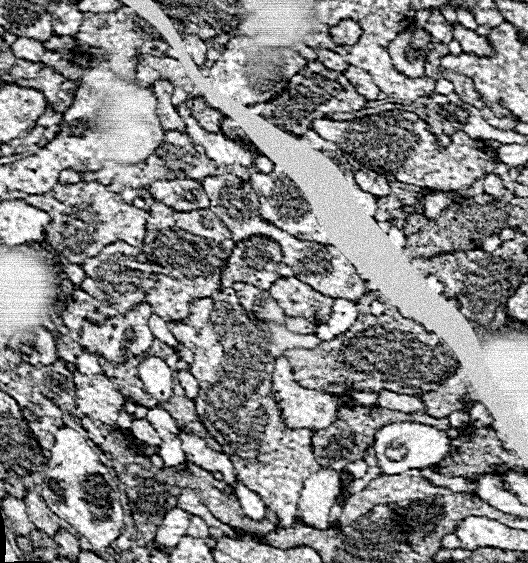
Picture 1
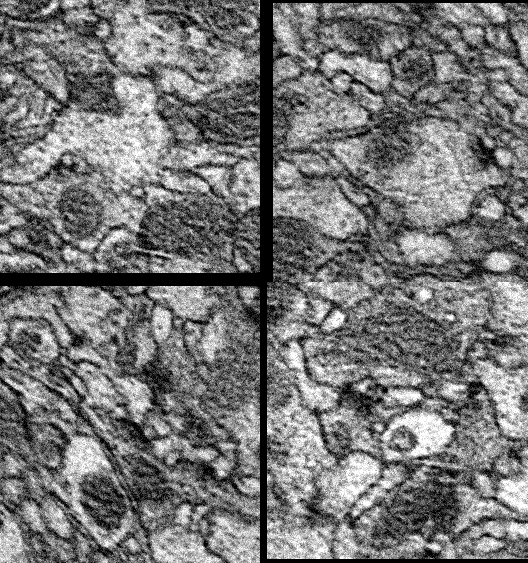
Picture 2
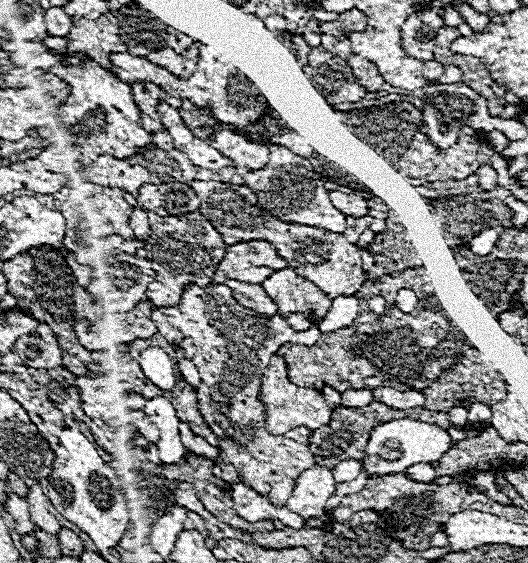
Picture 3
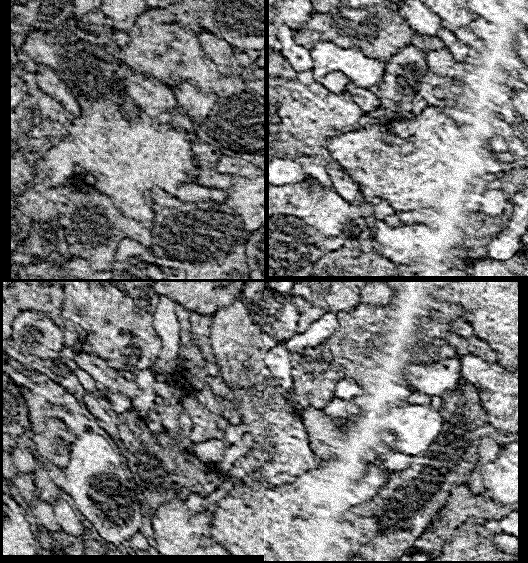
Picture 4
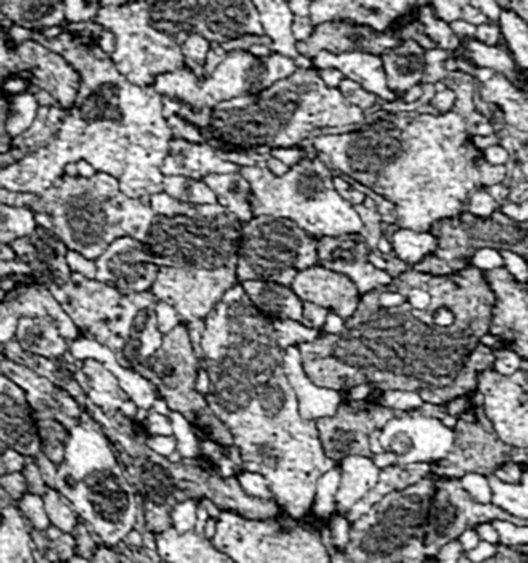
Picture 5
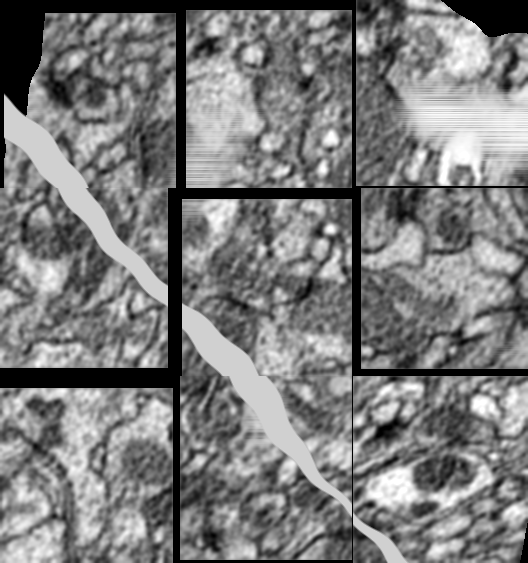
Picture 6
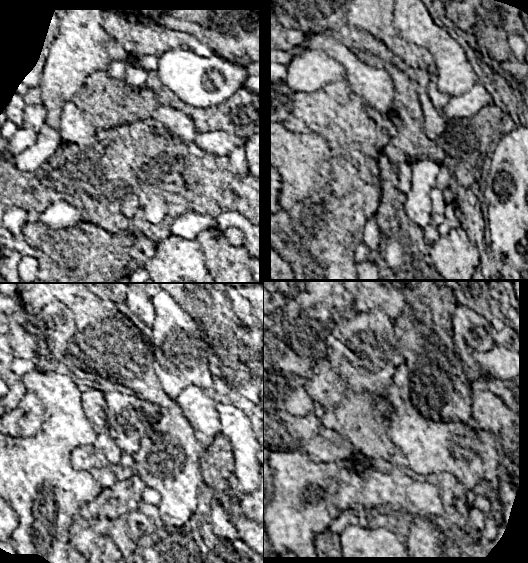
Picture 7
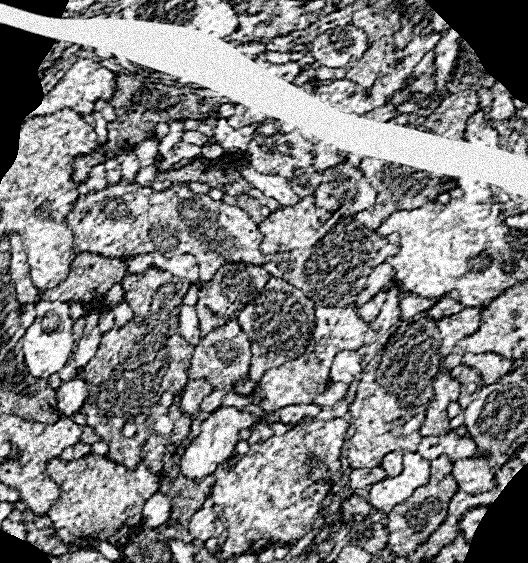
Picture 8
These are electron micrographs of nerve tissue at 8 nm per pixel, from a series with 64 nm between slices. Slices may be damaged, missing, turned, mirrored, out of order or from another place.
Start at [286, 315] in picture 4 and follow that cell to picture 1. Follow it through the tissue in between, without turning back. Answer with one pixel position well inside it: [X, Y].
[255, 300]

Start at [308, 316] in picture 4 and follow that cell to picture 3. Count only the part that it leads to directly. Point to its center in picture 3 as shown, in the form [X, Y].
[299, 323]

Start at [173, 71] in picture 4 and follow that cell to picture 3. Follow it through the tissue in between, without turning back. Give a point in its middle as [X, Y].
[96, 39]

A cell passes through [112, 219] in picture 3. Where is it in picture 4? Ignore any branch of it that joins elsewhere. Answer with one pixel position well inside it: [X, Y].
[91, 223]

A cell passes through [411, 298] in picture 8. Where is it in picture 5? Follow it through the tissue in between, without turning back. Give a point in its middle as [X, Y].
[181, 128]

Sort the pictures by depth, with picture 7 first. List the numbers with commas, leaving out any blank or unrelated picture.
7, 3, 1, 6, 5, 2, 8, 4

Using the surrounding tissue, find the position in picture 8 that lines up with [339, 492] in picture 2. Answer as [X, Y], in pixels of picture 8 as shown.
[40, 238]

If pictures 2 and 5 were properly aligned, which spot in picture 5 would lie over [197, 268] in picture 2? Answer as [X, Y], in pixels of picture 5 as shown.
[202, 277]

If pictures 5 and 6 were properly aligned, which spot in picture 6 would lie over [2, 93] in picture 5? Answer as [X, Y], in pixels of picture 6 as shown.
[9, 514]

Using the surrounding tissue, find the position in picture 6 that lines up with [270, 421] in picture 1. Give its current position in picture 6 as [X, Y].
[411, 285]

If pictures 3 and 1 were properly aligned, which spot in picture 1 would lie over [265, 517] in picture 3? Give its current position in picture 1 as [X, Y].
[270, 519]

